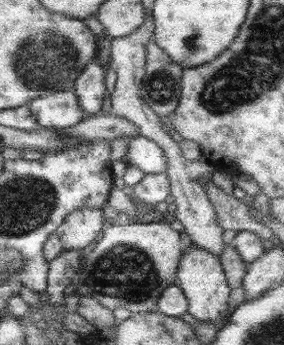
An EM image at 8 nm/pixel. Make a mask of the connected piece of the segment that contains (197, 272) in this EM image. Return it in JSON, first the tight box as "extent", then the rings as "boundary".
{"extent":[176,245,232,329],"boundary":[[[191,245],[181,259],[176,283],[184,290],[189,301],[189,313],[197,323],[215,323],[220,329],[229,323],[229,299],[232,288],[221,262],[221,256],[206,251],[204,247]]]}

